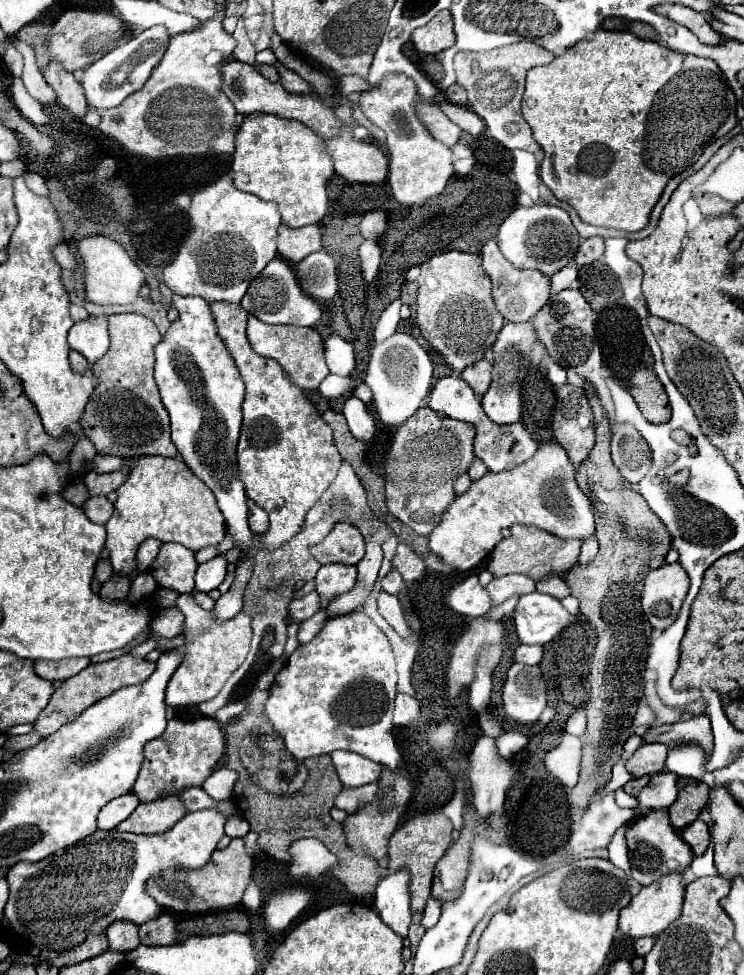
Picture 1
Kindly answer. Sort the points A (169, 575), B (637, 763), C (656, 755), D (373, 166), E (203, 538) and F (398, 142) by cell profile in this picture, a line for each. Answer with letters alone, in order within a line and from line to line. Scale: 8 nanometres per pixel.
A
B C
D
E
F

